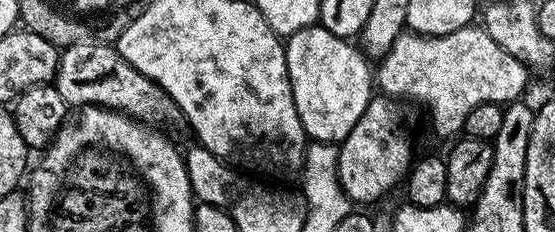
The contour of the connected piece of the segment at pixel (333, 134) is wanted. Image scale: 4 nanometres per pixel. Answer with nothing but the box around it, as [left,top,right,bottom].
[285,24,374,143]

